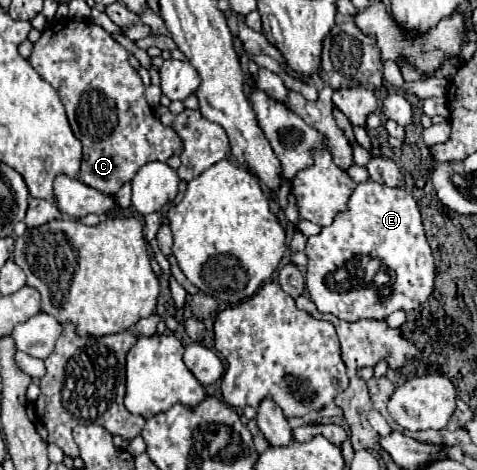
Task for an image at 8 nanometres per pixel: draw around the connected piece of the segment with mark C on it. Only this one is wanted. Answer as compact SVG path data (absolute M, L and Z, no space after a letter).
M63 19L49 25L47 29L43 29L41 39L33 45L33 53L27 61L45 81L49 81L57 89L65 105L69 125L83 145L83 163L79 175L81 183L101 193L115 195L121 185L131 181L139 167L143 167L145 163L167 161L171 155L181 153L181 139L177 137L177 133L171 127L161 125L161 121L145 101L145 85L139 73L129 63L129 51L121 43L117 43L111 33L107 33L93 21Z

